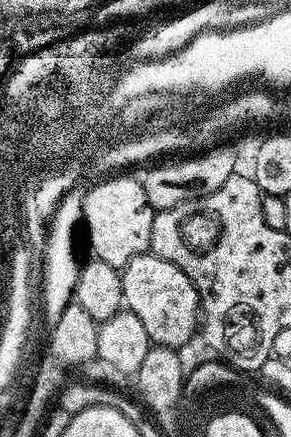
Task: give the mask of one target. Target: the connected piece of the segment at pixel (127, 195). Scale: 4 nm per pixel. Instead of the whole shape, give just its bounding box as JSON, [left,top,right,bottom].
[83,176,154,268]

